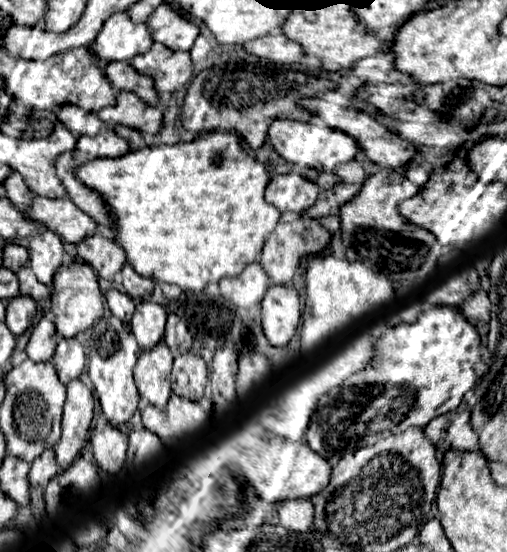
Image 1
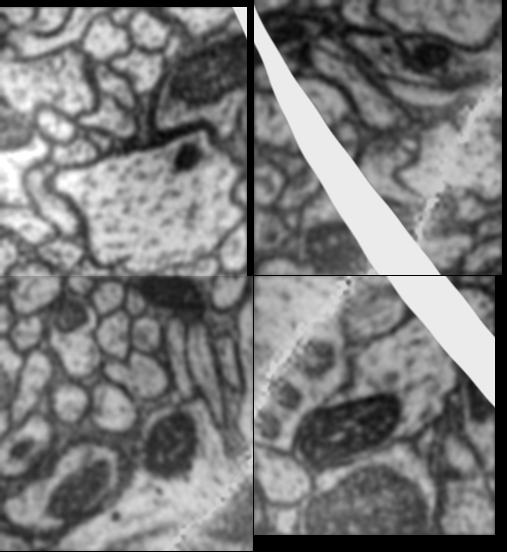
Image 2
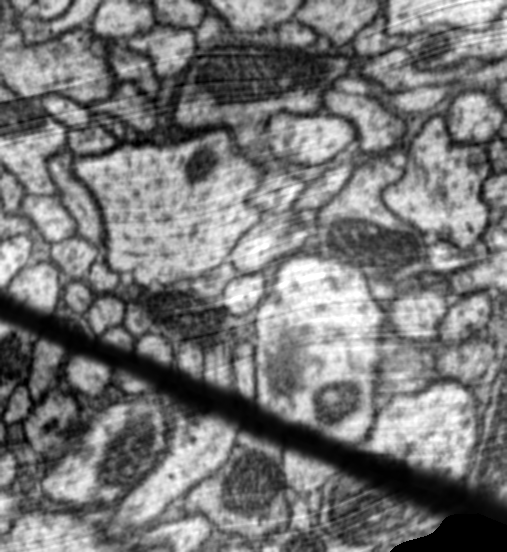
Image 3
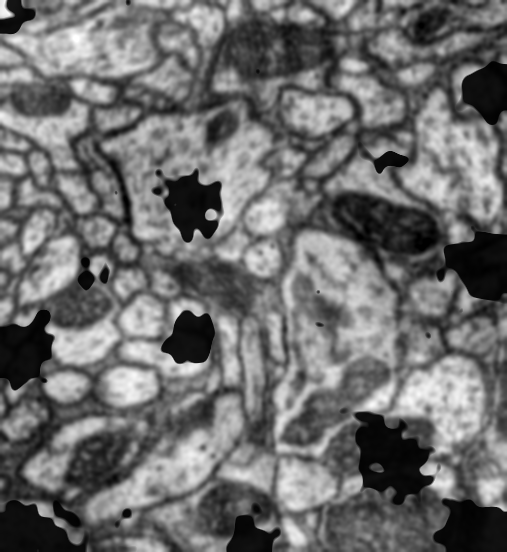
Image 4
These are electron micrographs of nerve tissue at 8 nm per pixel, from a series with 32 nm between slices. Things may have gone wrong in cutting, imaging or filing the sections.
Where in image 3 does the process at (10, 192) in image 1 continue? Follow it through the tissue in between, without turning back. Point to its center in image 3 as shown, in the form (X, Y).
(11, 194)

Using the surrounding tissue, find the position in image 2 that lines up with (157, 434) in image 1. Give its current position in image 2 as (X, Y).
(123, 384)

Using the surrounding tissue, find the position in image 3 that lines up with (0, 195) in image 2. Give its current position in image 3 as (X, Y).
(19, 184)

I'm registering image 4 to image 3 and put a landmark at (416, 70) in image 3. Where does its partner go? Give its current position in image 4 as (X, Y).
(409, 46)

